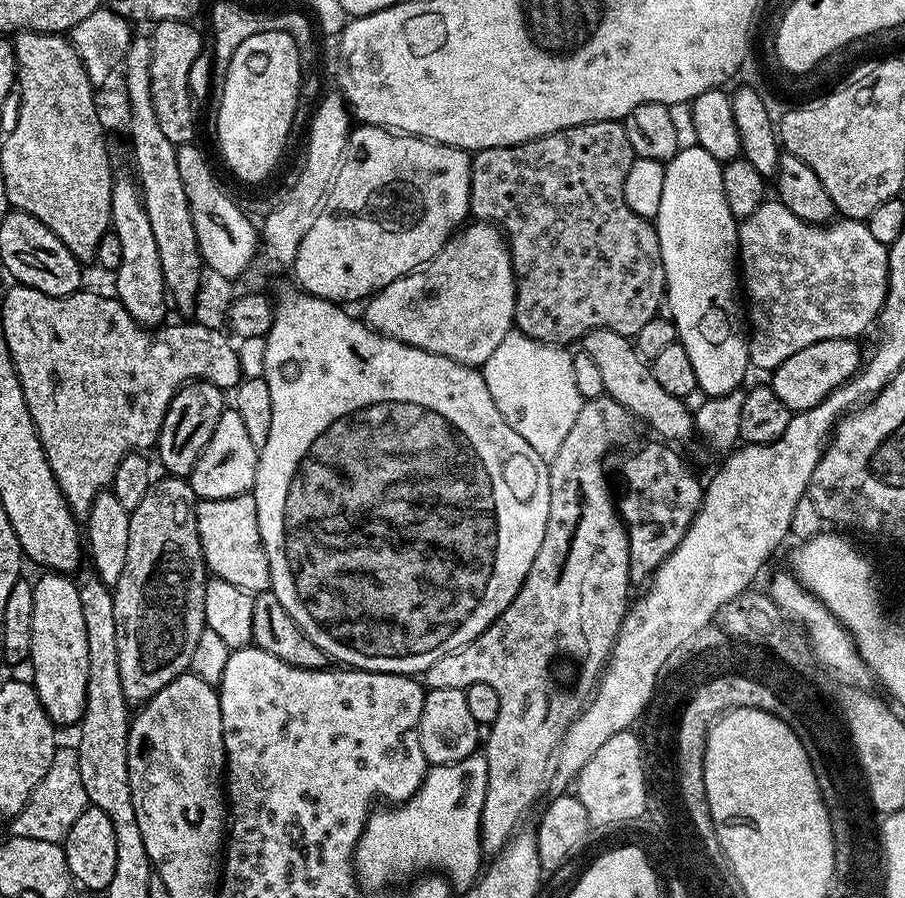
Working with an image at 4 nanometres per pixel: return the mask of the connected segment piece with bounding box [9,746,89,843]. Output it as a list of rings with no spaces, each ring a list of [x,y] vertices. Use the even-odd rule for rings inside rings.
[[[57,747],[54,759],[42,782],[31,792],[26,806],[10,821],[9,833],[16,837],[36,838],[61,843],[78,816],[89,807],[86,788],[78,771],[77,752],[73,747]]]

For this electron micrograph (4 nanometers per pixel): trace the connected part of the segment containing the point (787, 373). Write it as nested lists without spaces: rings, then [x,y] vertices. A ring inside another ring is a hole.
[[[855,339],[827,340],[826,342],[814,342],[814,346],[806,346],[806,350],[798,350],[798,354],[790,354],[786,362],[782,362],[771,373],[770,386],[782,402],[793,412],[801,412],[807,408],[818,406],[838,386],[859,370],[862,363],[862,352]]]

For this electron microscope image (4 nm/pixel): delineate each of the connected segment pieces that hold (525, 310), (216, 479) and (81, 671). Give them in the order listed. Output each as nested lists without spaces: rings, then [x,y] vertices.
[[[599,120],[589,124],[570,126],[521,144],[511,144],[501,148],[484,148],[472,156],[468,210],[477,221],[499,226],[508,241],[508,249],[512,255],[512,269],[516,279],[514,324],[522,334],[543,344],[557,346],[572,346],[572,343],[580,342],[588,332],[599,328],[635,338],[638,330],[642,330],[642,326],[646,326],[646,322],[650,322],[650,318],[654,318],[661,311],[666,300],[666,274],[662,266],[662,250],[660,249],[660,239],[656,233],[656,225],[653,221],[634,214],[634,210],[630,210],[630,206],[626,206],[624,183],[633,159],[630,138],[626,138],[626,130],[619,120]]]
[[[225,407],[222,418],[218,418],[218,426],[214,426],[214,434],[210,434],[210,442],[206,442],[206,450],[202,450],[192,471],[190,483],[194,494],[200,500],[217,500],[251,493],[256,486],[259,457],[242,417],[235,408]]]
[[[51,570],[43,573],[44,577],[33,583],[34,590],[34,626],[32,627],[32,664],[31,683],[34,685],[38,698],[57,726],[63,724],[79,725],[84,707],[86,706],[86,622],[82,619],[82,602],[77,581],[71,575]]]

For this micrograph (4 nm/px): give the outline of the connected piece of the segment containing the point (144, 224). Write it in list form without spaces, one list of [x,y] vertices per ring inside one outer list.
[[[117,175],[112,182],[111,231],[118,234],[118,243],[122,245],[122,266],[114,273],[116,280],[115,299],[120,305],[145,328],[153,329],[165,323],[169,301],[166,299],[165,284],[162,274],[162,261],[158,258],[158,245],[154,242],[153,227],[144,209],[144,199],[141,189],[126,177]]]

